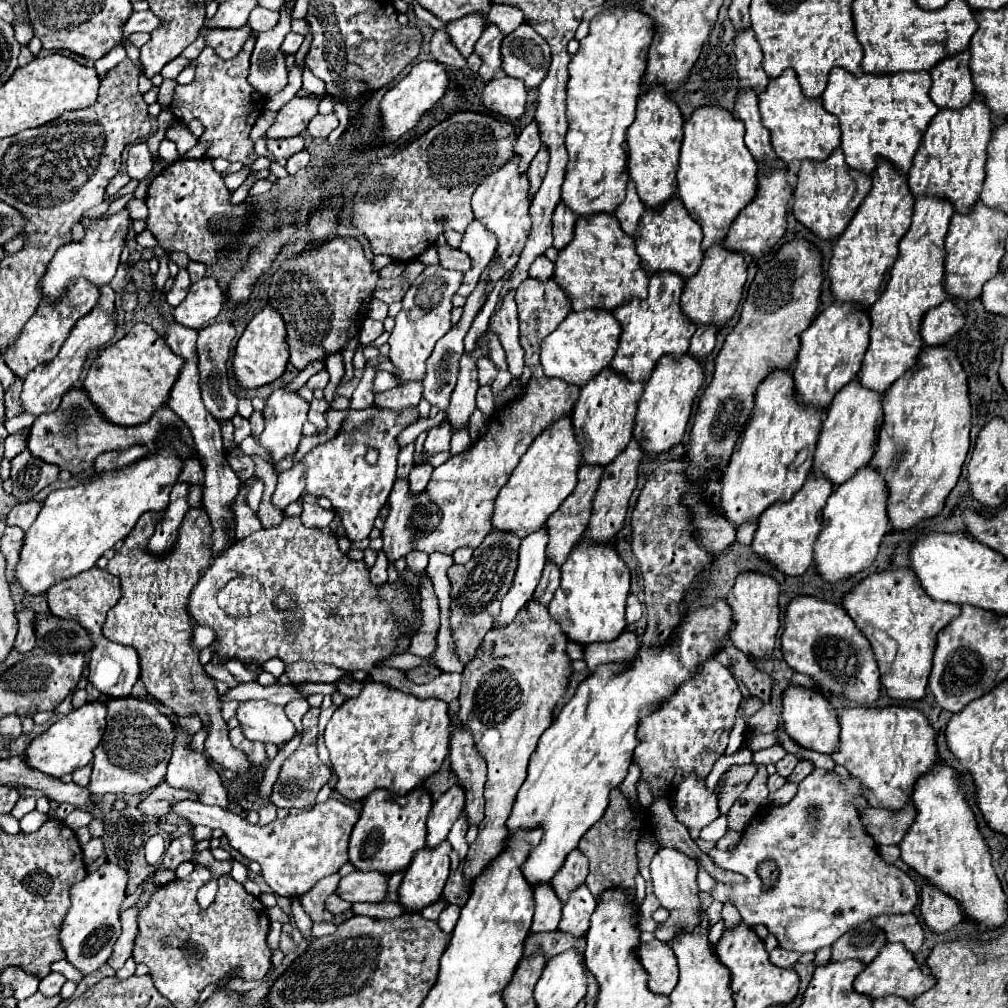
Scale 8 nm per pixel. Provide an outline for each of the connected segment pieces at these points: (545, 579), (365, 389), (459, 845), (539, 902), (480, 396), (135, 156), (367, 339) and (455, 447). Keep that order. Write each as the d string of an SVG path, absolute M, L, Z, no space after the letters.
M547 564L545 570L543 570L543 576L535 588L535 594L533 594L533 600L537 600L539 604L547 606L555 594L555 590L559 588L559 568L555 564Z
M367 364L360 383L352 394L351 404L348 409L362 410L374 403L372 387L375 374L376 368Z
M463 810L461 816L459 816L459 820L455 820L455 824L453 824L453 828L451 828L449 836L447 836L447 842L457 850L457 854L459 854L461 860L465 858L467 848L469 848L469 844L467 844L467 840L465 840L467 826L469 826L469 824L467 824L467 814L465 814L465 810Z
M537 884L535 886L535 916L531 932L553 932L561 920L561 906L559 898L555 896L551 884Z
M481 386L477 390L477 408L487 416L493 412L493 396L491 396L491 388L489 386Z
M139 142L129 148L129 158L127 158L127 174L135 180L143 180L151 176L153 172L153 156L147 148L147 142Z
M365 318L359 342L361 342L363 346L369 346L369 344L371 344L375 338L379 338L383 332L385 332L383 322L375 322L375 320L371 320L371 318Z
M463 428L463 430L457 430L457 432L453 432L453 436L451 436L451 454L461 454L461 452L465 452L465 448L469 446L469 432L467 432L467 428Z

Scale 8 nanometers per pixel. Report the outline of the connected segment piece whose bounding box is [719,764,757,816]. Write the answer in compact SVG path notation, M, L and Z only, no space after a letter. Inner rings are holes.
M745 764L745 766L731 766L719 780L721 792L719 792L719 812L725 816L733 802L739 798L739 794L747 788L751 778L755 776L757 766L755 764Z

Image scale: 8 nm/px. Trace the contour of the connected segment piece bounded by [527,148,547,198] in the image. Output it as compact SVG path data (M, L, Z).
M541 148L537 152L537 156L533 158L531 166L529 166L529 174L527 174L527 180L531 180L531 198L535 196L535 192L539 190L541 186L541 180L545 176L545 170L547 170L547 156L545 156L545 150Z

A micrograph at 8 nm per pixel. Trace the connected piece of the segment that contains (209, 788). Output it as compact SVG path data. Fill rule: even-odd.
M175 726L175 746L165 776L167 784L173 788L197 790L203 804L227 808L227 790L223 788L217 770L207 762L203 754L189 748L189 740L191 738L185 736L179 726Z

